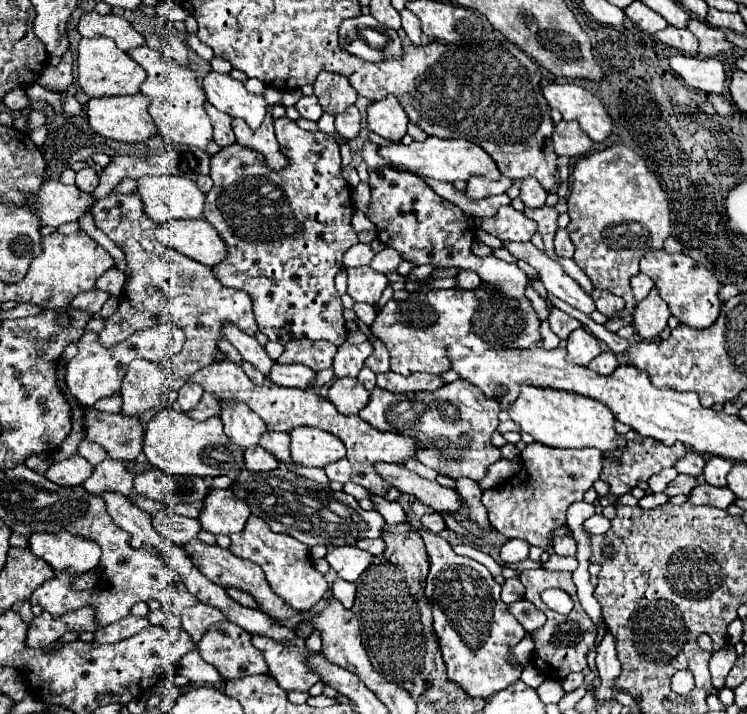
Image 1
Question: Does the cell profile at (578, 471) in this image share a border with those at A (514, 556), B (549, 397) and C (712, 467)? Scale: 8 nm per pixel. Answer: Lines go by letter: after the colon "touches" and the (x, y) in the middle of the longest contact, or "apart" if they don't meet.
A: touches (520, 538)
B: touches (569, 448)
C: apart

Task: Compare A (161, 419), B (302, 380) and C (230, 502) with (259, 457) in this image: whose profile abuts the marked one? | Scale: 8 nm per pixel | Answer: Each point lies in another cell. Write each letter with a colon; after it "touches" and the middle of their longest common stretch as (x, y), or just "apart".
A: touches (244, 458)
B: apart
C: apart

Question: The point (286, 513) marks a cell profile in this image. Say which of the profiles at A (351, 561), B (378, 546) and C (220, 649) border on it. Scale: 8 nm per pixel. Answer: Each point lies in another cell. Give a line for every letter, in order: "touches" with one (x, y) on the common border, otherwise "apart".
A: touches (342, 546)
B: touches (366, 538)
C: apart

